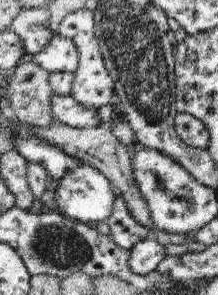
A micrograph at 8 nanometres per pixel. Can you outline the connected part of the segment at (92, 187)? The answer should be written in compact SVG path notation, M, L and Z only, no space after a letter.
M89 164L71 170L63 180L59 180L58 188L52 194L56 198L53 206L58 207L61 215L88 225L107 220L113 214L113 206L119 195L111 181L97 167Z

